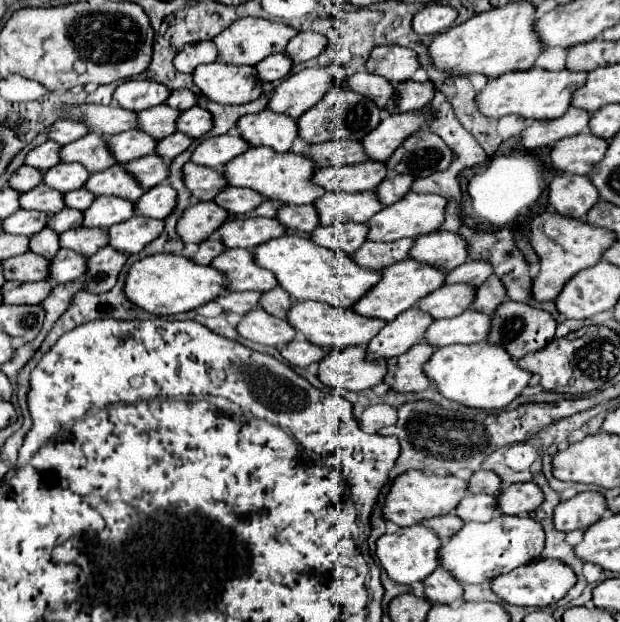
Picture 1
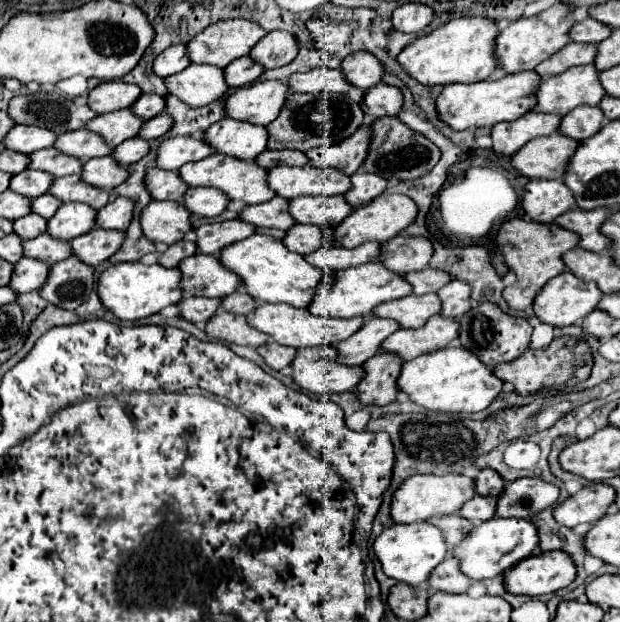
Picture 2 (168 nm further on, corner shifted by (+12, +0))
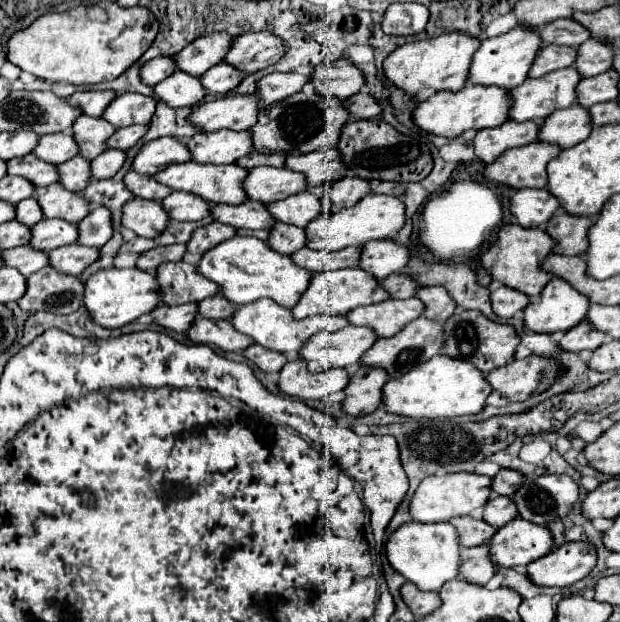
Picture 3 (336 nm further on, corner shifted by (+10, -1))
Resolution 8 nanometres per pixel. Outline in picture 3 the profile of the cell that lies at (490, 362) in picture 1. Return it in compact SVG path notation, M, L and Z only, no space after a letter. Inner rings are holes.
M434 355L430 361L410 369L410 373L390 379L384 385L384 407L390 413L406 417L458 417L480 413L490 393L492 385L474 363L460 361L450 355Z

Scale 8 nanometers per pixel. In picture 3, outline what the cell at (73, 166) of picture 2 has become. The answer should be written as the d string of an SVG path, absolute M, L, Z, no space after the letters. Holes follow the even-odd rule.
M28 153L26 157L16 157L8 161L8 175L18 175L28 181L32 181L36 187L40 185L52 185L60 179L58 167L38 159L34 153Z

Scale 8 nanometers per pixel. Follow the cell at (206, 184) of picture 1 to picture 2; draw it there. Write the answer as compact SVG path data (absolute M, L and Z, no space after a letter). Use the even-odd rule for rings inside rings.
M148 168L144 180L146 180L150 196L158 198L158 200L180 202L184 192L188 190L188 186L180 180L180 176L176 172L168 172L168 170L160 170L160 168Z

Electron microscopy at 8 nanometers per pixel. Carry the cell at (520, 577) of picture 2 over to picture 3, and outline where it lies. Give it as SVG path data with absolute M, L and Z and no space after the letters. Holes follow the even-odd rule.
M562 545L542 559L532 561L526 567L528 579L540 587L570 587L586 577L596 565L596 553L592 545Z

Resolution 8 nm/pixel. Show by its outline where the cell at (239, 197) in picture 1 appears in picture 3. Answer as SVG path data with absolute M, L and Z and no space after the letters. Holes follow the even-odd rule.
M174 191L170 197L162 201L162 207L176 221L200 221L212 213L210 201L186 191Z

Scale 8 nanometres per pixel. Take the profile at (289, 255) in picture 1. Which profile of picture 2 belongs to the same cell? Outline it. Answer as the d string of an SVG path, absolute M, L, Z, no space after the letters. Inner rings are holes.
M252 234L228 248L222 248L218 260L226 270L240 278L246 294L260 302L286 302L296 308L308 308L322 280L322 270L310 266L302 254L290 252L280 240L262 234Z

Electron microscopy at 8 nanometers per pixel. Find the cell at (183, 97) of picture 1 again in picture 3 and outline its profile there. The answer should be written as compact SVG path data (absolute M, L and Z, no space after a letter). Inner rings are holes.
M122 93L116 97L114 103L106 109L102 119L114 123L116 127L128 127L128 125L148 125L150 117L154 117L156 99L146 97L140 93Z

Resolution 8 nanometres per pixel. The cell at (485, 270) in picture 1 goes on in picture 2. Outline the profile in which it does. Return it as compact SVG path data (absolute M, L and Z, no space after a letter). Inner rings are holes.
M424 268L420 272L408 272L402 278L412 286L412 294L416 296L438 292L446 282L450 282L450 276L446 272L432 270L432 268Z

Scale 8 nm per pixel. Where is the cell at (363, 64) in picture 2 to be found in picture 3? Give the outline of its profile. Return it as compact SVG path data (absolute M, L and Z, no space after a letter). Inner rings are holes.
M336 59L318 65L312 73L312 83L326 97L348 99L366 85L366 77L352 61Z

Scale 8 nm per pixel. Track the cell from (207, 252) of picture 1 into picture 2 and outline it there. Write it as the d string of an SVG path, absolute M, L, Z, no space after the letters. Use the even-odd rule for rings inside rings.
M184 238L184 240L178 240L176 244L168 246L162 252L162 256L158 258L158 264L162 264L164 268L176 268L180 260L184 260L184 258L188 258L192 254L196 254L196 244L194 244L192 238L190 240Z

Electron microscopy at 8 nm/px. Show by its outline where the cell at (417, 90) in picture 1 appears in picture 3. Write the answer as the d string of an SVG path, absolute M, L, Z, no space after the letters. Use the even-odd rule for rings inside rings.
M356 93L354 97L346 99L346 109L350 109L350 115L358 115L362 119L374 119L382 115L380 103L370 93Z

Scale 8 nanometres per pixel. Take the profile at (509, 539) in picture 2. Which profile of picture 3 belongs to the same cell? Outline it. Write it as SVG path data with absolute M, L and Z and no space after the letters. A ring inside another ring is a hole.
M522 517L500 527L486 545L490 549L490 559L498 569L528 565L554 547L546 527L522 521Z

